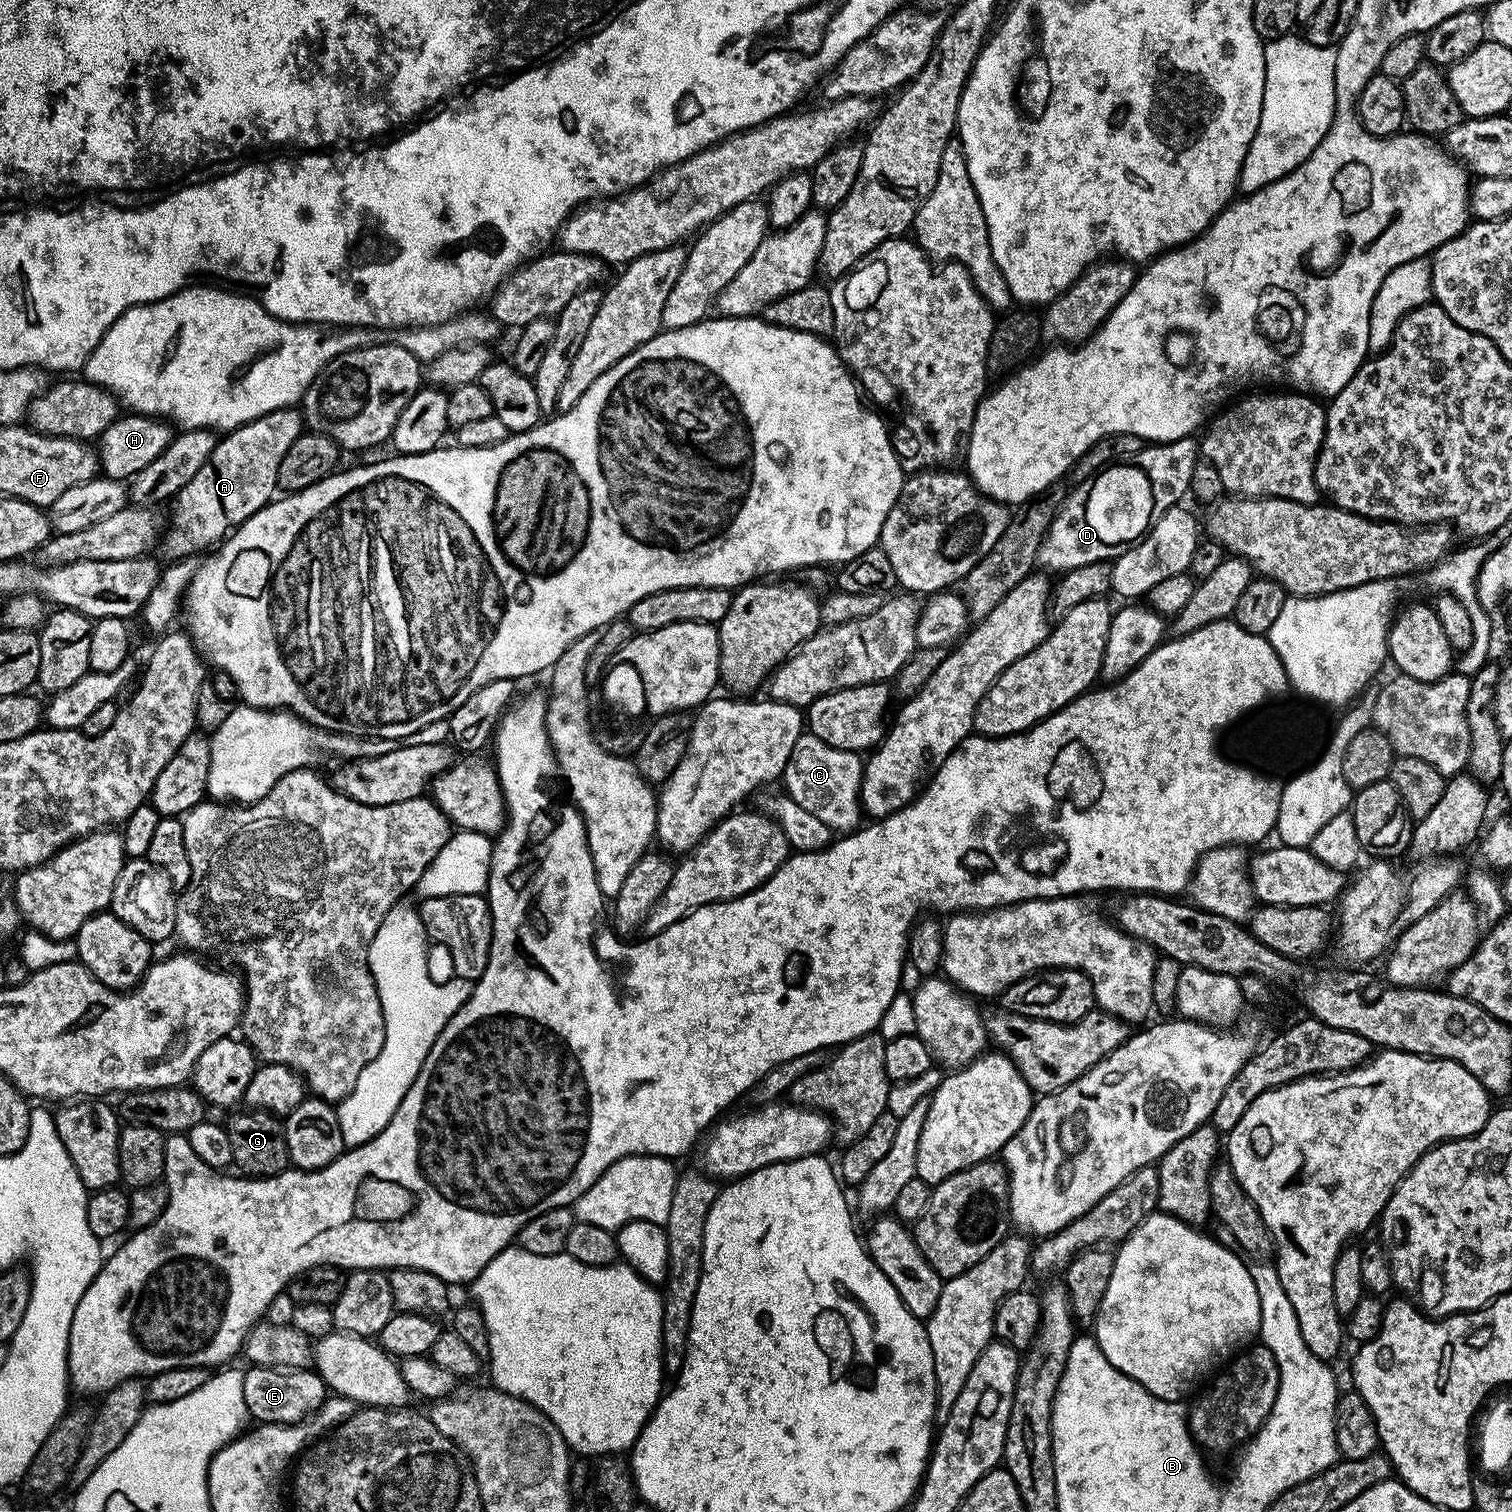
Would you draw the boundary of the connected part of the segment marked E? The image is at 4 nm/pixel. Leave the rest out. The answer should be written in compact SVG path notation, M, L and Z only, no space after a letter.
M252 1366L244 1372L242 1398L246 1398L249 1417L261 1424L305 1423L319 1412L329 1395L330 1389L322 1377L308 1368L281 1370Z

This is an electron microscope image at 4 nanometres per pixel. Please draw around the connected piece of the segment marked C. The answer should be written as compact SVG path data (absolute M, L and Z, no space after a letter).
M801 734L782 777L783 791L802 810L814 814L836 834L851 834L861 827L860 787L864 781L865 761L855 752L826 746L817 736Z

